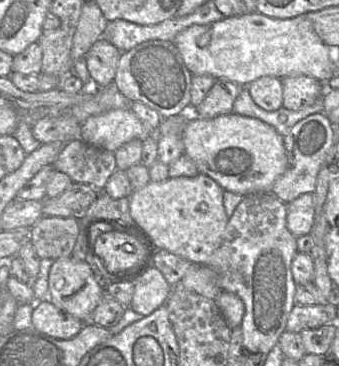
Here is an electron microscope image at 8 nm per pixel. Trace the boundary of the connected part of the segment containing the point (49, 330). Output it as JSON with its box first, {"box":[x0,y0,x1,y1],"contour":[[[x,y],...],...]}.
{"box":[31,299,85,340],"contour":[[[48,299],[33,305],[31,321],[33,329],[59,340],[75,337],[85,325],[82,321],[57,308]]]}

